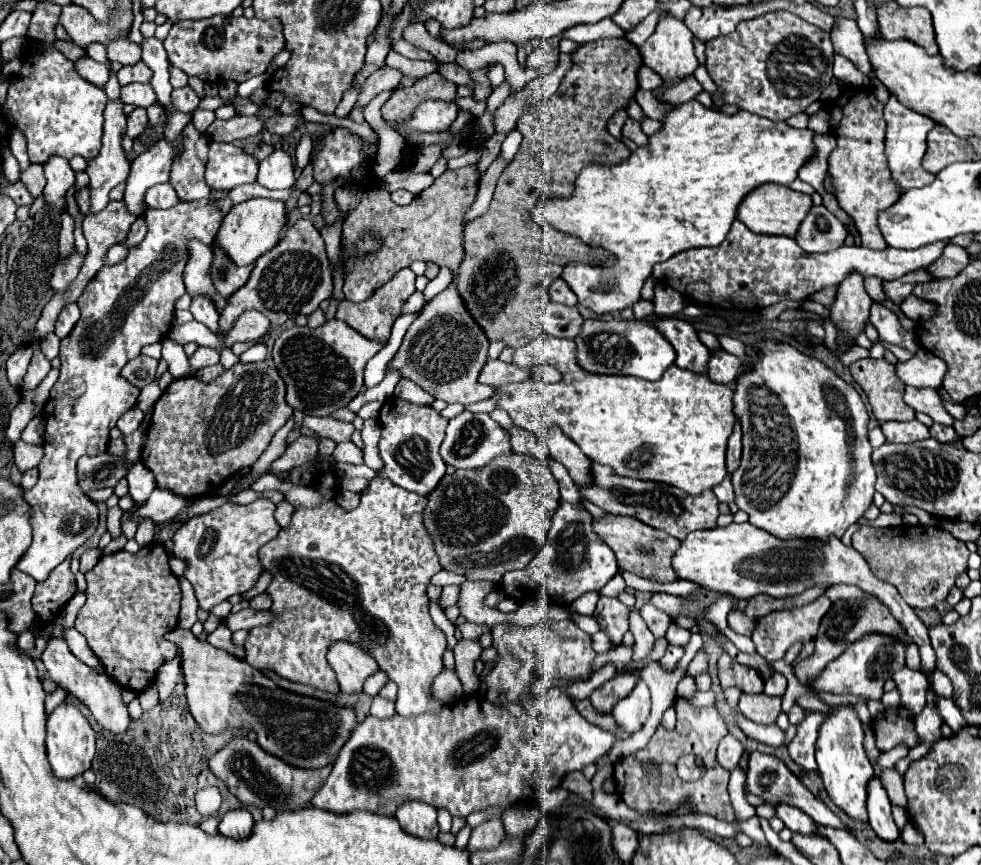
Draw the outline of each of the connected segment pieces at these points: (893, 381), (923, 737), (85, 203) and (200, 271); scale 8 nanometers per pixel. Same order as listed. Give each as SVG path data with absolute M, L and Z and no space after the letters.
M868 357L852 363L850 373L868 395L874 417L880 423L914 419L914 409L904 401L906 385L896 377L896 365L888 363L886 359Z
M928 689L928 707L924 707L920 715L916 715L916 733L920 743L934 743L936 739L940 739L940 725L942 719L934 709L934 691Z
M90 187L78 189L74 197L76 197L76 203L78 203L78 207L82 209L82 213L88 213L90 207L92 207L92 201L90 201Z
M196 241L188 243L188 249L192 251L188 267L184 269L184 283L186 283L188 295L196 297L198 293L206 293L216 301L216 307L220 311L224 307L226 299L216 295L216 289L212 287L212 281L208 279L208 267L210 267L210 261L212 261L212 249L208 245L202 245L202 243L196 243Z

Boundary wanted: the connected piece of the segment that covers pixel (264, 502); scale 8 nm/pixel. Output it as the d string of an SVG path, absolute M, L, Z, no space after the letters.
M256 499L248 505L224 503L218 509L196 515L180 525L174 533L172 553L186 561L184 577L192 583L200 609L212 611L218 603L234 593L246 593L252 589L262 575L264 567L260 563L258 551L268 541L276 539L282 527L274 519L276 505L270 499Z

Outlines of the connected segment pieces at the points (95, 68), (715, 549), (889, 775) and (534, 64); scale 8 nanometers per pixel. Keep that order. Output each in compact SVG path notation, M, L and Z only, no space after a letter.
M90 55L80 57L80 59L74 63L74 69L76 69L76 73L78 73L82 79L86 79L88 83L92 83L92 85L96 85L96 87L104 87L104 83L108 81L108 69L106 69L102 63L94 61Z
M730 523L726 527L714 527L690 533L672 559L674 571L680 579L694 581L710 591L724 591L740 599L750 599L754 595L766 593L772 597L790 597L800 595L802 591L816 585L836 585L848 583L856 585L872 595L876 595L902 625L906 635L920 647L922 669L936 669L936 655L932 651L928 629L914 609L900 597L896 587L878 581L866 559L852 547L846 547L838 537L826 541L820 539L780 539L768 531L754 527L752 523Z
M882 769L880 781L882 781L884 789L888 791L890 801L894 805L906 807L906 795L904 795L904 789L902 789L902 775L898 771L894 771L894 769Z
M538 47L536 51L532 51L526 57L526 67L532 67L532 69L548 67L548 69L552 69L556 65L556 61L558 61L558 55L560 55L560 49L554 49L554 47Z

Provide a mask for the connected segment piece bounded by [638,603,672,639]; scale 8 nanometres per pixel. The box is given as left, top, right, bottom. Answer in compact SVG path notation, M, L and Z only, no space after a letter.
M648 603L648 605L644 605L638 613L640 613L640 617L644 617L646 625L654 631L654 637L656 637L656 639L664 637L666 629L668 629L668 627L670 627L670 623L672 623L668 615L664 615L662 611L658 611L658 609L656 609L656 607L652 607L650 603Z

